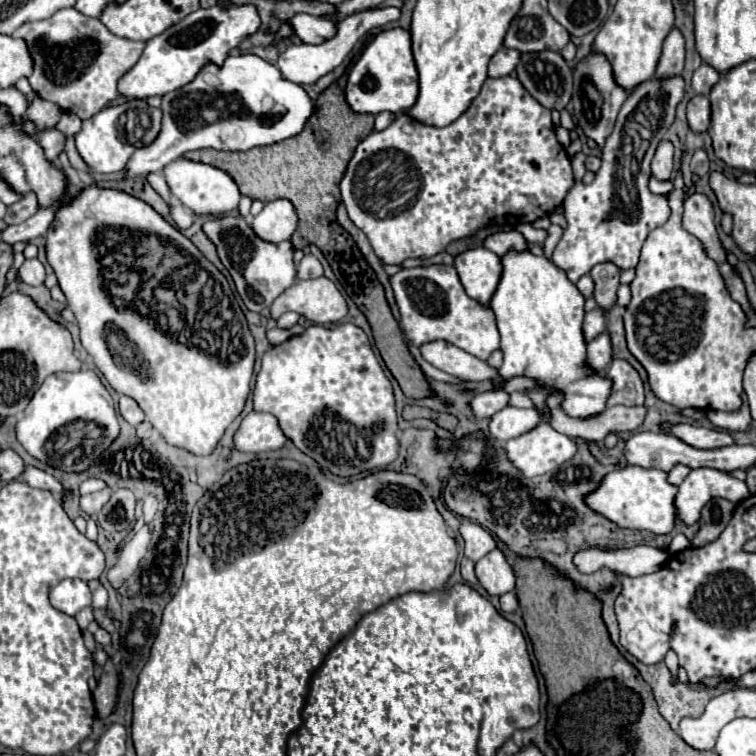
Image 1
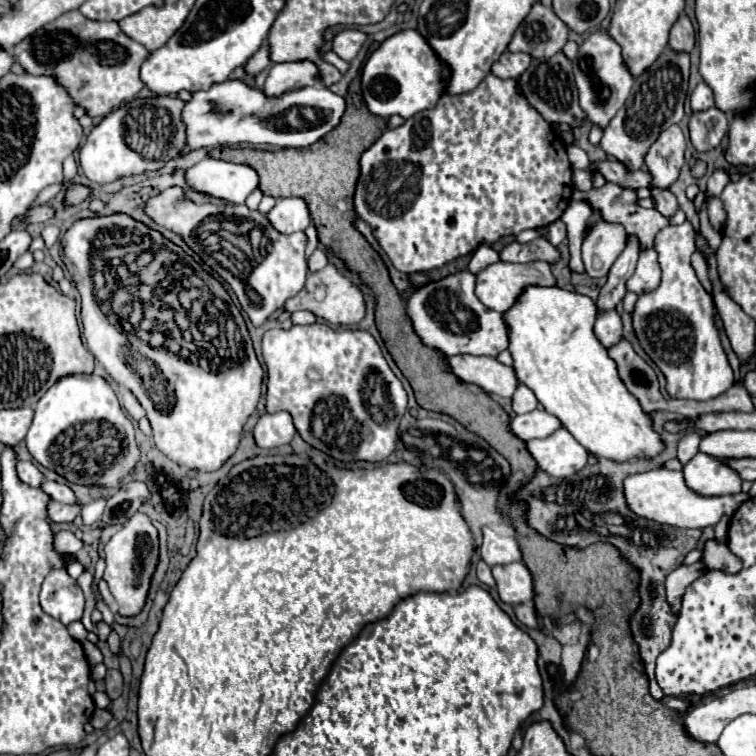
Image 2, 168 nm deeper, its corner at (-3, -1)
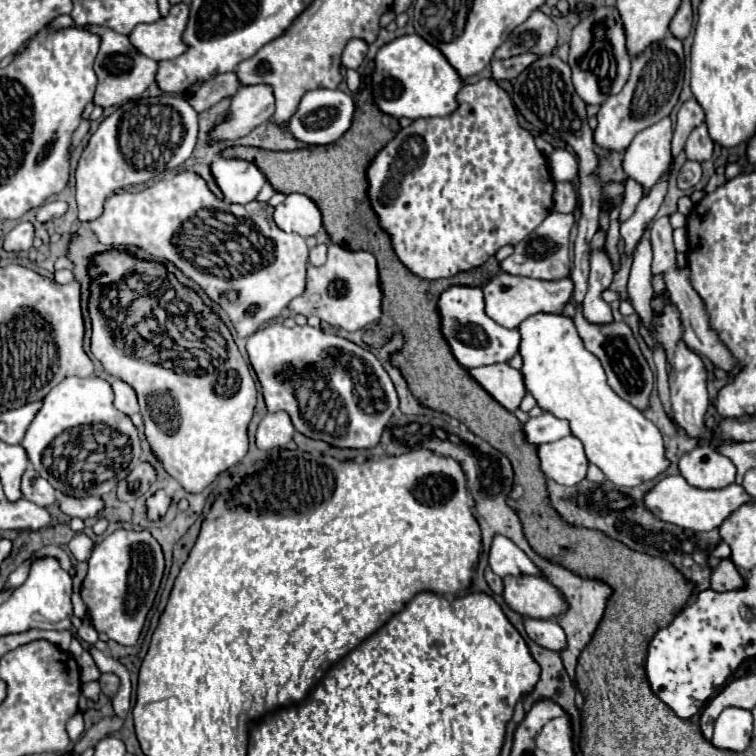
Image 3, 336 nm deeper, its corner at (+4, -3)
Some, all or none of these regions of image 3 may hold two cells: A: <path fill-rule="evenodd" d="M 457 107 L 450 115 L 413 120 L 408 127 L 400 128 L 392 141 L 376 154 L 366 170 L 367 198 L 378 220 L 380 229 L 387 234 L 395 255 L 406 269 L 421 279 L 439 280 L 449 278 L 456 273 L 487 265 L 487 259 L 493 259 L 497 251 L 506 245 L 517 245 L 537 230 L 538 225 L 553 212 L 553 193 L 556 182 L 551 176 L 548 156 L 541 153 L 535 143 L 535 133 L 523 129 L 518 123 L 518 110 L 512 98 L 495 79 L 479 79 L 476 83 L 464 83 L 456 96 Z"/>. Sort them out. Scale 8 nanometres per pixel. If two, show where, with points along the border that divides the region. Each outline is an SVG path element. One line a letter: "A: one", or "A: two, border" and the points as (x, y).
A: one

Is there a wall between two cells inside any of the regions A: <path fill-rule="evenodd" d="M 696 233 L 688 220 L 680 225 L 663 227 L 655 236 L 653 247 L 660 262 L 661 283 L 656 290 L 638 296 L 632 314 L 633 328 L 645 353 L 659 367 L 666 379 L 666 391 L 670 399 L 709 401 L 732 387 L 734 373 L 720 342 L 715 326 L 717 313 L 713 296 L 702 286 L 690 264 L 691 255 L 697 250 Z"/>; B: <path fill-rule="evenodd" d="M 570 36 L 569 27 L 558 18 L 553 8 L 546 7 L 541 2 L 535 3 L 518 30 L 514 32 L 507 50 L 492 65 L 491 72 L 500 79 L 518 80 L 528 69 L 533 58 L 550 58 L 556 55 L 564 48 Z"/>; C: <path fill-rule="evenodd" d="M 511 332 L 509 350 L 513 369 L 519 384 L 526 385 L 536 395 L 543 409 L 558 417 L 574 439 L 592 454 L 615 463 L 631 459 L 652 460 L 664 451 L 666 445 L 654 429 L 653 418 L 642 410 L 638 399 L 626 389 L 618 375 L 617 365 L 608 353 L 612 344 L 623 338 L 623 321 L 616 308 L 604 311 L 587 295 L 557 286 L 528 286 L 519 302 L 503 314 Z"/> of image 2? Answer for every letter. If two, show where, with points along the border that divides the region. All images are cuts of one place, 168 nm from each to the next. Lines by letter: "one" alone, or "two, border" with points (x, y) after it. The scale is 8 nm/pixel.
A: one
B: two, border (506, 50), (527, 52), (533, 57)
C: two, border (597, 308), (593, 323), (593, 334), (606, 350)

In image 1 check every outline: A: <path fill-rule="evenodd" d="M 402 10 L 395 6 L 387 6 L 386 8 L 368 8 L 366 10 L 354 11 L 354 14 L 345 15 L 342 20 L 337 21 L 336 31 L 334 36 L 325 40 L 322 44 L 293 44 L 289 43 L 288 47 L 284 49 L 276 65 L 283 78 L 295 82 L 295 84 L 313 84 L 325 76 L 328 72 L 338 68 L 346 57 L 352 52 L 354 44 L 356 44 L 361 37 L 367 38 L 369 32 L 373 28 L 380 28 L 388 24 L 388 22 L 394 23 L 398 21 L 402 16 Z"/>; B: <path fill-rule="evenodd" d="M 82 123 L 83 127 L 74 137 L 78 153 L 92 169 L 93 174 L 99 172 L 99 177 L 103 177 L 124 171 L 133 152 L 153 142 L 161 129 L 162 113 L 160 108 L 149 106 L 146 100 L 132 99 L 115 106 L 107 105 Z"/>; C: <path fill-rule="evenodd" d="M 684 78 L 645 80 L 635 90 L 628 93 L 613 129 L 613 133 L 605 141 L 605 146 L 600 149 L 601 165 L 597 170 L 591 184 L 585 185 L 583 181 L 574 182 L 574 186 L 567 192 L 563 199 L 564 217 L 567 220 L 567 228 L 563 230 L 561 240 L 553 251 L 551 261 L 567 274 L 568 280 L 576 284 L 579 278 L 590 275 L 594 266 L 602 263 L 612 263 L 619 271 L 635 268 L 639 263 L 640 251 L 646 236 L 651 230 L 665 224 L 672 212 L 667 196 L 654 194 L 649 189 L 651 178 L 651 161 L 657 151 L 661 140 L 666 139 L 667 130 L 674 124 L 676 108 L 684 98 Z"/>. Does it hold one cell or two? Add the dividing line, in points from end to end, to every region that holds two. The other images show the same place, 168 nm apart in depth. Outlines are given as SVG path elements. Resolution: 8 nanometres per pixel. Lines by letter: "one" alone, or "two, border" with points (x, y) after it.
A: one
B: one
C: one

